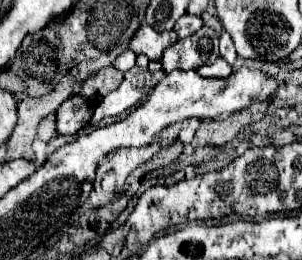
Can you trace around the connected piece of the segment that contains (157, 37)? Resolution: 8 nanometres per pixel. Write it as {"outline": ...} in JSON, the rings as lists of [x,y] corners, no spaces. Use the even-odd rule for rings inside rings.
{"outline":[[[140,25],[140,29],[130,39],[130,49],[136,55],[146,55],[152,61],[158,61],[168,45],[178,41],[176,31],[156,31],[150,25]]]}

